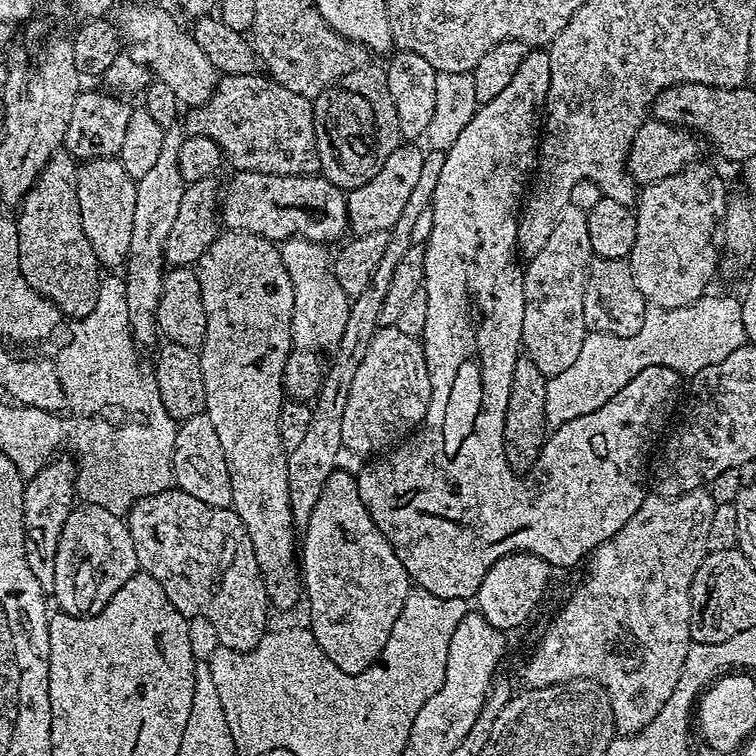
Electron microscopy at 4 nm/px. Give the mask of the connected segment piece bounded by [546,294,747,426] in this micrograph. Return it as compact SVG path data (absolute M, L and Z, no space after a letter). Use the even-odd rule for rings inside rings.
M705 294L681 308L649 307L644 313L644 325L633 336L611 336L589 331L582 342L578 358L562 374L551 377L546 386L546 418L549 425L567 425L582 414L598 410L626 382L630 382L648 366L666 366L677 370L689 368L689 373L718 365L723 358L747 341L742 323L742 302L736 297Z

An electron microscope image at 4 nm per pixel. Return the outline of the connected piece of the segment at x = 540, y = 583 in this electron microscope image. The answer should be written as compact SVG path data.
M515 552L506 558L498 558L498 562L494 562L490 570L486 570L482 586L478 586L474 597L475 607L491 626L503 630L516 628L519 624L526 623L531 618L532 611L543 602L552 575L554 575L552 565L529 552Z

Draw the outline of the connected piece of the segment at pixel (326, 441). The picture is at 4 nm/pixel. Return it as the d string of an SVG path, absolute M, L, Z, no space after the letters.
M429 151L424 157L422 175L418 177L418 186L410 193L410 198L398 214L398 222L388 232L386 251L383 252L374 274L370 278L370 286L362 290L362 294L351 297L350 314L346 318L346 330L342 330L342 338L334 350L336 356L327 365L322 390L312 404L310 426L306 430L304 440L298 450L288 453L288 481L290 482L290 508L292 522L297 526L307 526L310 514L314 514L314 506L318 506L318 497L322 494L322 486L326 486L326 478L337 471L336 459L338 450L344 447L342 442L342 413L346 411L346 398L350 398L350 382L354 382L354 374L362 358L366 358L366 350L370 350L370 342L374 342L374 334L380 328L382 302L386 302L386 294L390 294L390 282L394 282L394 270L398 262L405 256L406 250L413 248L412 235L417 218L422 210L430 207L432 195L438 186L438 174L442 174L444 153Z

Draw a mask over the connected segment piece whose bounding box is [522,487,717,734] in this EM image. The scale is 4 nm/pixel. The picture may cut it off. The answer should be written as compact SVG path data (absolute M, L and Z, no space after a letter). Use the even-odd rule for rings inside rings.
M703 487L673 500L655 494L645 495L642 506L634 510L634 518L630 518L614 538L600 541L590 553L584 581L557 610L556 617L541 634L532 657L525 662L523 683L542 687L567 680L591 680L608 693L617 729L624 734L642 731L658 710L666 706L666 698L674 694L674 686L692 644L692 583L698 566L709 553L706 537L710 534L710 521L716 506L711 491ZM625 638L632 649L618 650Z

